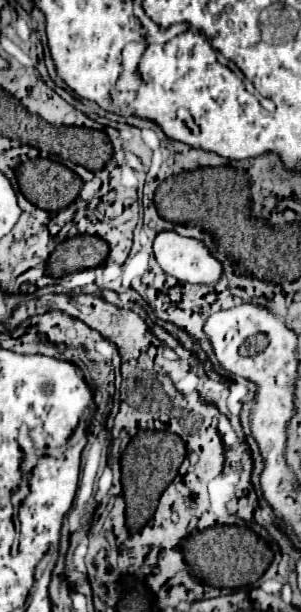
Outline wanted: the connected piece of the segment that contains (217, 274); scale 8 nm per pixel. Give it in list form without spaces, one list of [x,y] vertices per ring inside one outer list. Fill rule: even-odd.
[[[163,230],[163,232],[157,234],[153,250],[155,250],[155,258],[157,258],[159,266],[163,268],[163,272],[177,278],[177,280],[181,280],[181,282],[207,286],[212,284],[214,286],[223,276],[223,264],[211,254],[209,246],[205,242],[197,240],[197,238],[175,234],[175,230]]]

